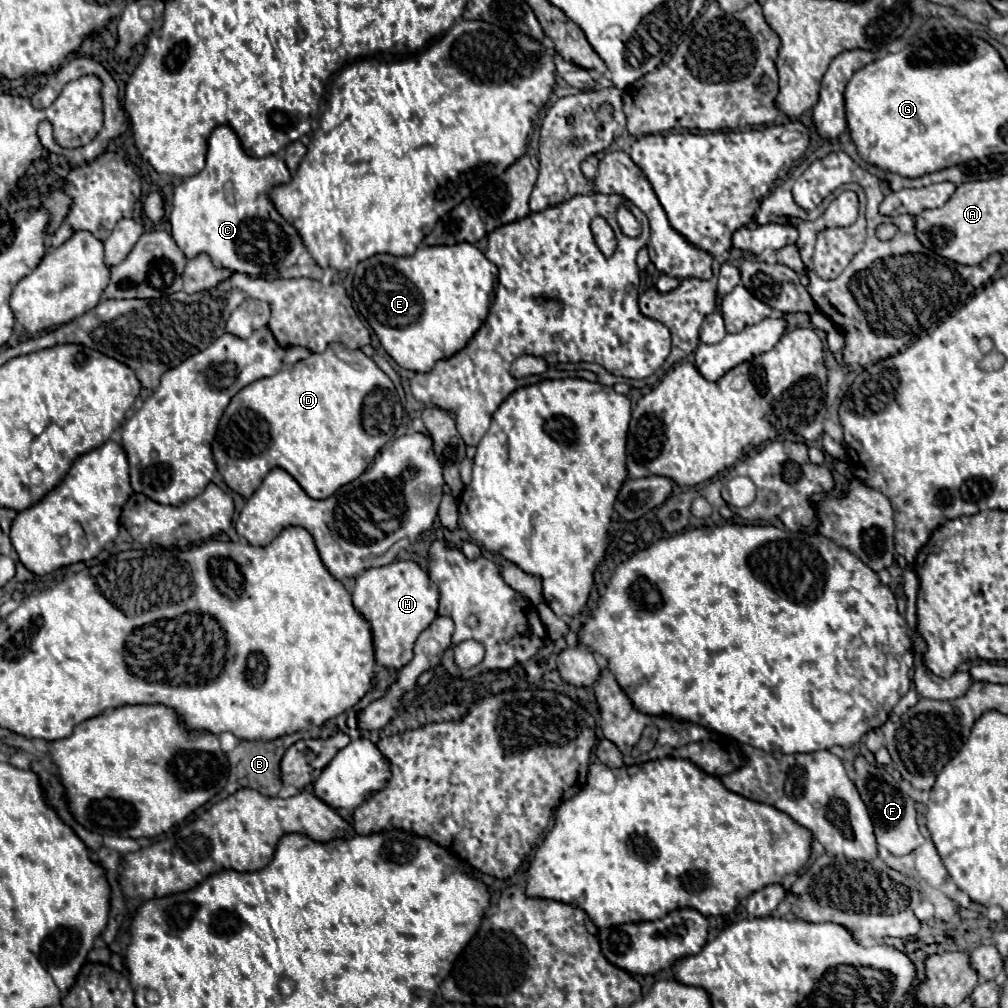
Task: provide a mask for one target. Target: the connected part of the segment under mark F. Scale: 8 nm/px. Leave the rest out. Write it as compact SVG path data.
M864 757L856 759L856 787L860 791L862 801L868 807L868 813L874 823L874 835L878 845L886 847L892 855L908 855L924 843L924 837L918 831L916 823L916 805L914 801L900 789L886 767L876 763L868 763Z

